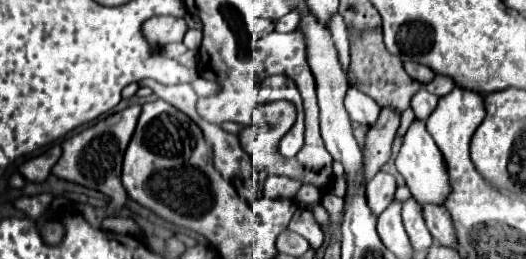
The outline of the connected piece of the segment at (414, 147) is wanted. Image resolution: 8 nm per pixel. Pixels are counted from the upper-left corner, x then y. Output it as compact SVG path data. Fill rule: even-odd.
M413 121L411 127L405 133L401 151L397 155L397 171L405 177L407 187L411 189L411 195L419 201L419 203L433 203L433 205L443 205L447 201L447 197L451 195L451 183L449 183L449 171L447 171L447 163L439 151L439 147L435 145L433 137L427 133L425 123L423 121Z

